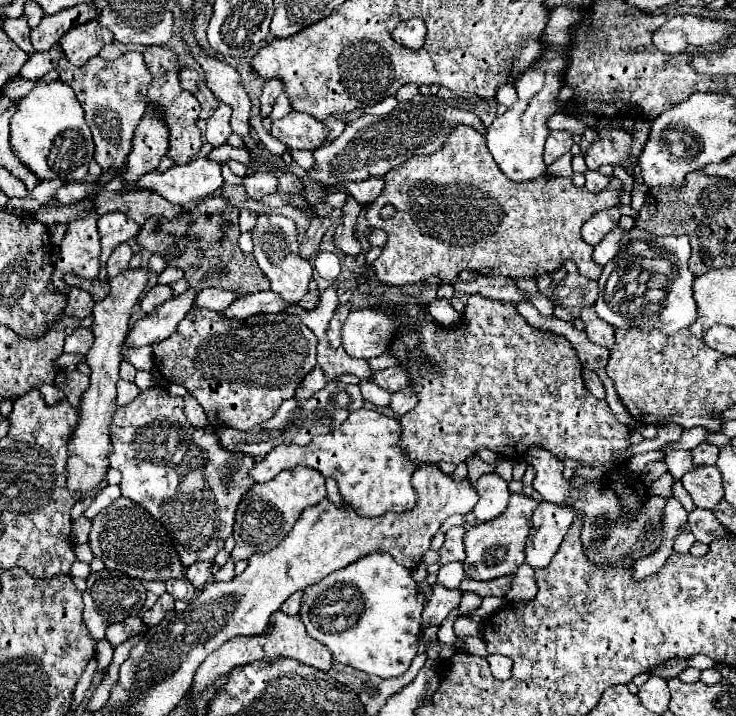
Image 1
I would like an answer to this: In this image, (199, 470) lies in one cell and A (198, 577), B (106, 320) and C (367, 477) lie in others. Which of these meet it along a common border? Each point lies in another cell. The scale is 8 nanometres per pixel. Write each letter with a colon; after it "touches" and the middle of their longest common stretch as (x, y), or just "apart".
A: touches (200, 561)
B: touches (111, 440)
C: touches (249, 475)

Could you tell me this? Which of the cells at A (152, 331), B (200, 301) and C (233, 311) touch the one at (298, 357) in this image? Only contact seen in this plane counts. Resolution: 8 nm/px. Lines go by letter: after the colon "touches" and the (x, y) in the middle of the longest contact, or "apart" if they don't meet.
A: touches (175, 329)
B: touches (207, 309)
C: touches (250, 315)

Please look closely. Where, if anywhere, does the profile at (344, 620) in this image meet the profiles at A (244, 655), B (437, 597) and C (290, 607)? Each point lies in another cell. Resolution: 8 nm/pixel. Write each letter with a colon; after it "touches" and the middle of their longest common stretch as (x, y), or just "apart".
A: touches (315, 638)
B: touches (420, 616)
C: touches (300, 602)

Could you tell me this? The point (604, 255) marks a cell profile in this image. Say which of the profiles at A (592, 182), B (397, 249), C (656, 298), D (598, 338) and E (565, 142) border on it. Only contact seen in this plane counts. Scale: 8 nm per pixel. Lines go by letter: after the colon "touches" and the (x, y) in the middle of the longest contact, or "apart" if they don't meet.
A: apart
B: touches (593, 259)
C: touches (618, 249)
D: apart
E: apart

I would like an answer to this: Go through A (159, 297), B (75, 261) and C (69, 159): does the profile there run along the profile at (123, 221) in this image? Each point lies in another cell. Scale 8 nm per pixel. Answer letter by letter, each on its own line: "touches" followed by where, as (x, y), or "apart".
A: apart
B: touches (100, 246)
C: apart

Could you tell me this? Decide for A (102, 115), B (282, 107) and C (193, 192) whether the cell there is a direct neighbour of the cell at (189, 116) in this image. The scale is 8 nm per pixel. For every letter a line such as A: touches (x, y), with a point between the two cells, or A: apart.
A: touches (150, 77)
B: apart
C: touches (185, 163)

